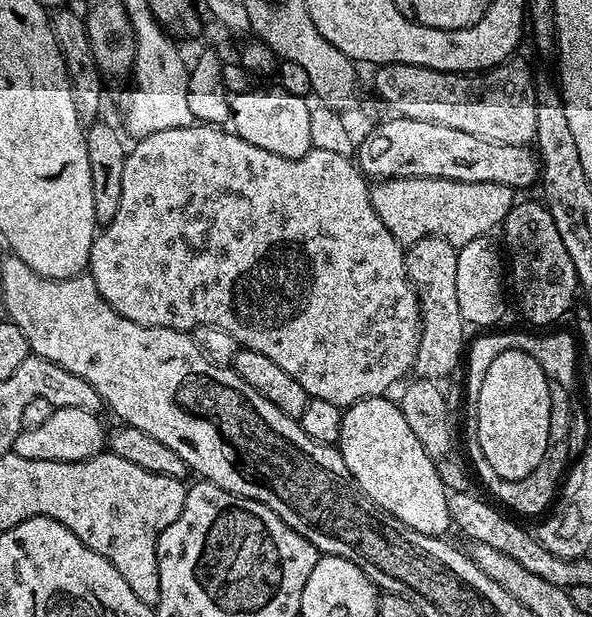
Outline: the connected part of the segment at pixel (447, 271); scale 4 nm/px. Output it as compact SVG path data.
M424 237L405 249L405 270L421 304L421 342L413 360L412 372L418 378L440 382L449 377L463 361L467 349L467 323L459 311L455 291L455 263L458 246L442 237Z

